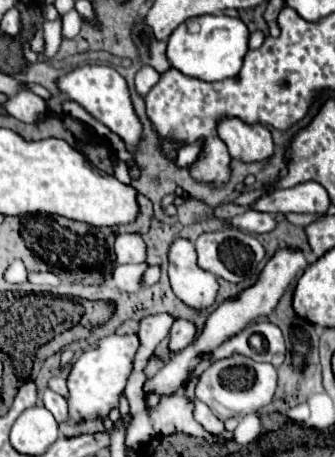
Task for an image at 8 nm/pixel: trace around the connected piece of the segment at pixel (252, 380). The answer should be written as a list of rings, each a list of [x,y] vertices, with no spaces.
[[[232,354],[222,360],[214,360],[208,370],[198,376],[196,400],[204,402],[212,414],[220,420],[242,418],[250,412],[258,412],[262,406],[272,402],[276,392],[276,368],[268,362],[254,362],[242,354]]]

